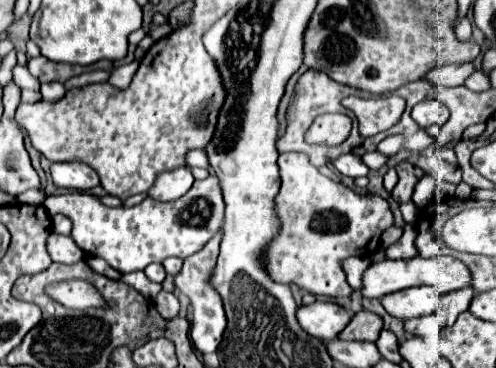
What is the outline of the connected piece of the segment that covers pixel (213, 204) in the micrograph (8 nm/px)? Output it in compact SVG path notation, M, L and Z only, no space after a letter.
M214 175L204 181L194 181L190 191L176 201L156 201L146 197L142 203L122 209L104 207L90 193L66 193L48 197L44 201L48 213L64 213L72 219L72 239L80 245L86 255L100 255L120 273L132 273L146 269L150 263L162 263L166 257L186 259L200 251L208 239L220 231L224 201L220 183Z

